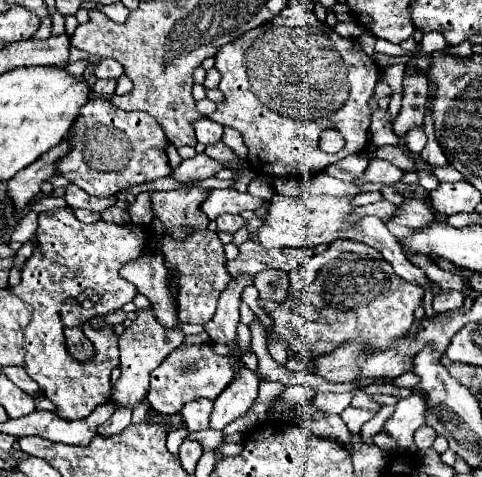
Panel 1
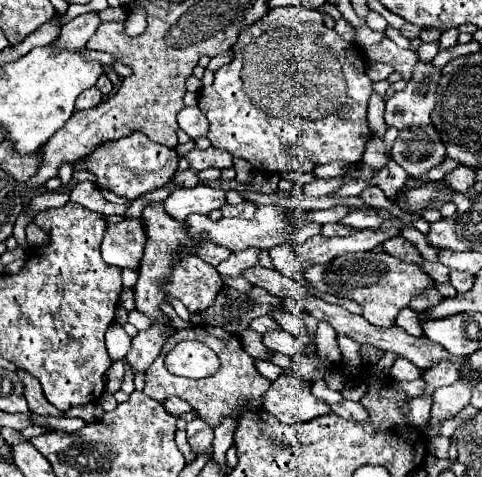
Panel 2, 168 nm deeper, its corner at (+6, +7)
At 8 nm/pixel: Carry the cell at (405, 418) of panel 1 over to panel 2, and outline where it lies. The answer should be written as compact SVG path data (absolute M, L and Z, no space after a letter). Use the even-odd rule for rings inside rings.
M441 360L439 364L431 366L423 376L423 380L427 384L425 394L433 394L433 390L439 386L453 384L459 376L459 368L461 368L461 362L453 362L453 360Z

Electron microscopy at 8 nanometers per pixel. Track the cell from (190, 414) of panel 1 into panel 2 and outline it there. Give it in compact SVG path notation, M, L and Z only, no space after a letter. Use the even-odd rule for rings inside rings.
M169 398L163 402L163 408L167 408L167 412L171 412L173 416L181 416L185 412L191 412L193 408L189 408L189 404L185 400L177 400L177 398Z

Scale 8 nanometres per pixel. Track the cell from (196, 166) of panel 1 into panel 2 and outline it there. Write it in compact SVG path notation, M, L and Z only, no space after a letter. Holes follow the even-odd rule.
M193 148L187 156L185 156L191 164L191 168L195 170L205 170L205 168L231 168L233 166L233 156L229 156L229 152L219 150L219 148L207 148L207 150L199 150Z

